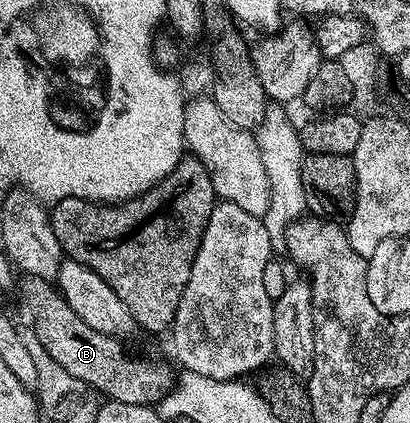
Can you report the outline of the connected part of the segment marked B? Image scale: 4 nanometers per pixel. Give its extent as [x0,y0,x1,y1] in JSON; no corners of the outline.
[19,275,175,405]

